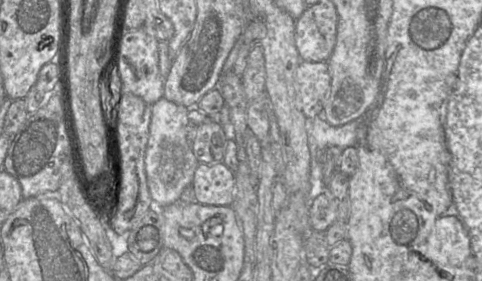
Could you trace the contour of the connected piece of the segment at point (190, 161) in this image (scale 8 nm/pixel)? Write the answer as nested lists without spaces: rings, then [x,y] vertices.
[[[163,97],[152,105],[144,163],[149,193],[157,207],[177,202],[183,190],[191,185],[199,165],[192,151],[192,142],[189,142],[186,136],[188,112],[188,108]]]

